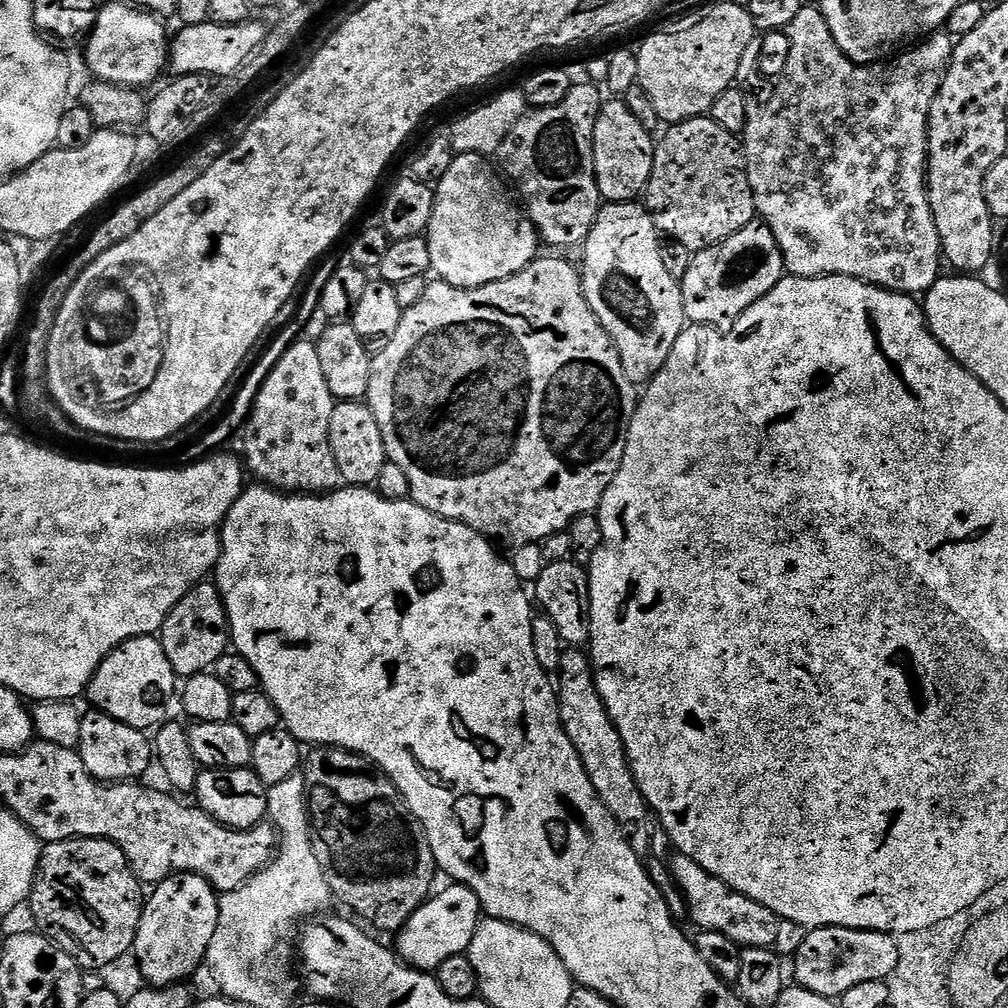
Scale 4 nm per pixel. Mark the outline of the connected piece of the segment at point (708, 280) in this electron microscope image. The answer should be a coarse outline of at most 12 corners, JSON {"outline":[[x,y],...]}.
{"outline":[[759,218],[693,255],[685,321],[721,330],[784,279]]}

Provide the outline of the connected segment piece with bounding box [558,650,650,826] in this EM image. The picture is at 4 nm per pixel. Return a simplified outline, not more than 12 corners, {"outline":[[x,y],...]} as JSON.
{"outline":[[565,651],[560,717],[606,810],[622,826],[650,809],[589,653]]}

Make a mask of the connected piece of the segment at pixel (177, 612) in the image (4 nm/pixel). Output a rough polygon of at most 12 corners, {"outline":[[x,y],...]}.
{"outline":[[201,582],[158,639],[177,677],[211,670],[230,648],[228,611]]}

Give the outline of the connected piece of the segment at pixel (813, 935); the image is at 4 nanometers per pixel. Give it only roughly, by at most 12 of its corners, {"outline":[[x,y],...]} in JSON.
{"outline":[[814,928],[796,952],[795,983],[838,998],[887,980],[897,937]]}

